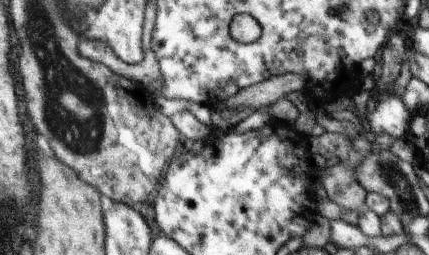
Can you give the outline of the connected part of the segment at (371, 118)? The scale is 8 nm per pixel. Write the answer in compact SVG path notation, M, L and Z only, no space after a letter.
M389 93L382 101L369 104L365 114L368 129L370 129L370 138L380 133L386 133L393 139L406 135L410 114L400 97L394 97Z

